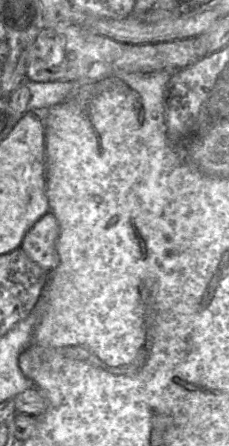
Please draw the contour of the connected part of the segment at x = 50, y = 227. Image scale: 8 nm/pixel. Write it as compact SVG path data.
M47 213L29 229L20 248L44 270L52 271L58 264L56 245L59 233L56 217Z

